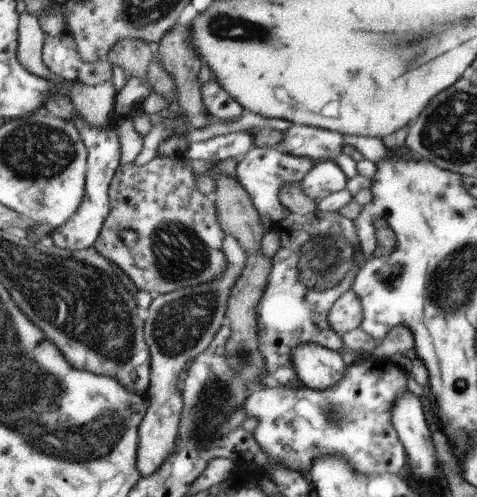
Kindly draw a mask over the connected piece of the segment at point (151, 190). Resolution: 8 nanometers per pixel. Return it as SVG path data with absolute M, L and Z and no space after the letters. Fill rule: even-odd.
M177 154L177 156L165 156L155 157L155 160L151 160L147 166L137 166L137 164L127 164L127 166L120 166L117 170L115 178L113 178L112 187L110 188L110 196L112 197L112 211L109 213L108 219L105 220L105 226L101 232L100 238L94 244L95 248L113 261L118 267L120 267L134 282L138 290L145 290L153 295L153 298L161 294L172 293L176 290L183 290L184 288L195 288L199 284L207 284L215 278L219 278L225 270L227 270L227 256L223 252L223 240L225 240L226 234L219 224L219 212L214 201L214 197L210 192L205 192L197 186L197 177L189 160L185 154ZM123 230L134 230L138 235L138 239L135 244L127 244L123 238L121 238L121 232Z

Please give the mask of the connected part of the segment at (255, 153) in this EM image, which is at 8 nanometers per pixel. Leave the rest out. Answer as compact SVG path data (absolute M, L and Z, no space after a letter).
M254 145L249 150L249 154L238 161L235 172L236 178L253 198L260 214L278 226L279 222L291 213L291 210L285 207L279 198L281 188L285 184L301 182L315 165L316 162L311 158L298 157L286 153L281 148L265 148Z

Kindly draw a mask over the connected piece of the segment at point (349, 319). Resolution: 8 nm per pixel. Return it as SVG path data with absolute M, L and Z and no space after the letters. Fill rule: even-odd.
M351 288L333 305L329 313L329 324L337 334L343 336L360 326L363 315L360 298Z

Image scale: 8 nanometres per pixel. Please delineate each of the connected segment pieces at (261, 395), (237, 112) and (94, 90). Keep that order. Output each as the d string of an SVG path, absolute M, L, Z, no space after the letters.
M362 357L357 362L345 368L343 380L333 384L327 390L309 388L304 383L299 383L297 388L287 388L283 384L271 384L263 389L256 389L248 396L243 404L243 410L247 417L255 417L258 420L253 433L261 448L269 454L273 466L281 466L293 472L310 474L313 462L317 458L325 456L343 456L351 462L357 476L369 476L369 474L390 474L399 477L401 470L405 468L405 450L399 433L392 425L392 409L395 406L397 396L405 394L407 390L407 377L409 374L401 370L401 366L388 357L377 359Z
M215 75L211 77L211 82L208 85L201 88L206 108L213 119L234 121L239 120L243 116L243 106L217 82Z
M112 80L97 86L72 82L67 86L67 92L79 116L83 116L91 126L107 126L115 108L116 91Z

